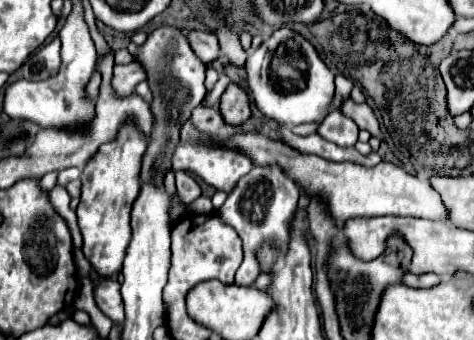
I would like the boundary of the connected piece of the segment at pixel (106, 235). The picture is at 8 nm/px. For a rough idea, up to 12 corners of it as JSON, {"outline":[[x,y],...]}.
{"outline":[[124,126],[82,170],[76,208],[94,272],[122,270],[146,140]]}

